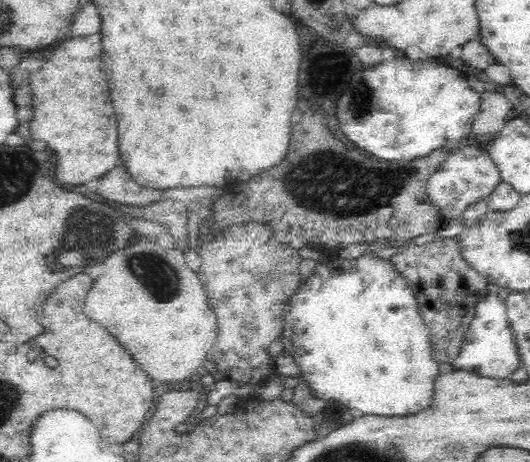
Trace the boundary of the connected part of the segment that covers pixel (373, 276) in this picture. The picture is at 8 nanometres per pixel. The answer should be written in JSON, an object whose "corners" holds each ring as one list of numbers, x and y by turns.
{"corners":[[361,256,357,261,343,261,339,259,337,268,326,268,325,265,318,264,311,277,307,277,301,282,297,293,293,295,291,304,286,308,285,326,282,337,284,350,287,350,299,367,299,378,304,380,312,392,319,399,326,402,341,403,351,410,355,418,361,415,377,415,377,417,405,417,405,415,417,415,419,411,431,407,433,403,433,393,435,393,435,383,439,374,438,362,433,358,433,345,430,344,429,330,423,322,422,314,417,304,416,296,409,288,404,278,397,274,390,266,389,260,378,256]]}

